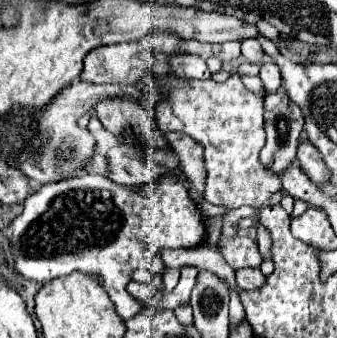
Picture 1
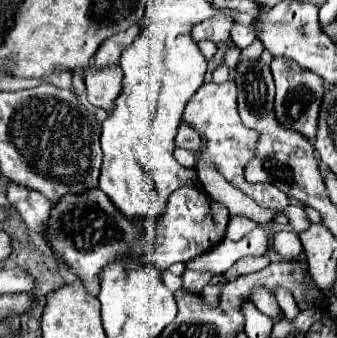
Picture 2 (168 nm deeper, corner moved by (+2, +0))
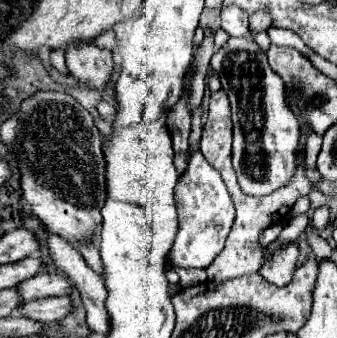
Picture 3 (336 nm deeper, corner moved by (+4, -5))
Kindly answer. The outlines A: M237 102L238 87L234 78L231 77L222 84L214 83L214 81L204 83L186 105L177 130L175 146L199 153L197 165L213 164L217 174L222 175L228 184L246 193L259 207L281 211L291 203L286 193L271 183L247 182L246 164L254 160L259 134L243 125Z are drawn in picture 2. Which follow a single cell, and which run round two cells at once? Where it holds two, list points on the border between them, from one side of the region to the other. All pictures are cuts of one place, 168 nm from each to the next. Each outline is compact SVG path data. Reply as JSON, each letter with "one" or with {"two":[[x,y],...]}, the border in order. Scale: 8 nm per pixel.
{"A":{"two":[[180,122],[187,124],[200,136],[200,152]]}}

